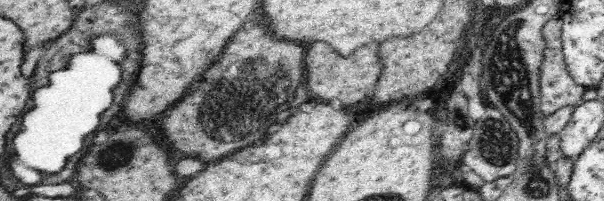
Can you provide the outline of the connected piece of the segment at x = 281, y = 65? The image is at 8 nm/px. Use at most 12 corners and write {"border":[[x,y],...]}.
{"border":[[240,31],[164,111],[204,159],[277,132],[308,81],[306,47]]}

